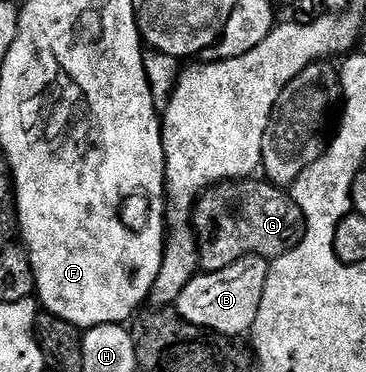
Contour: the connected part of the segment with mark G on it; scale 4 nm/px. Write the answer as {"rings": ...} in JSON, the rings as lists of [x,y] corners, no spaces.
{"rings":[[[238,180],[235,182],[219,182],[216,185],[210,186],[200,198],[197,199],[195,205],[191,210],[191,225],[197,235],[197,244],[199,247],[199,266],[202,271],[205,272],[216,272],[227,268],[231,264],[238,262],[240,258],[246,258],[252,254],[258,254],[260,258],[266,260],[272,260],[283,256],[287,251],[294,250],[297,245],[303,240],[305,235],[306,220],[303,216],[303,212],[297,207],[297,202],[291,197],[284,189],[278,188],[268,180]]]}

